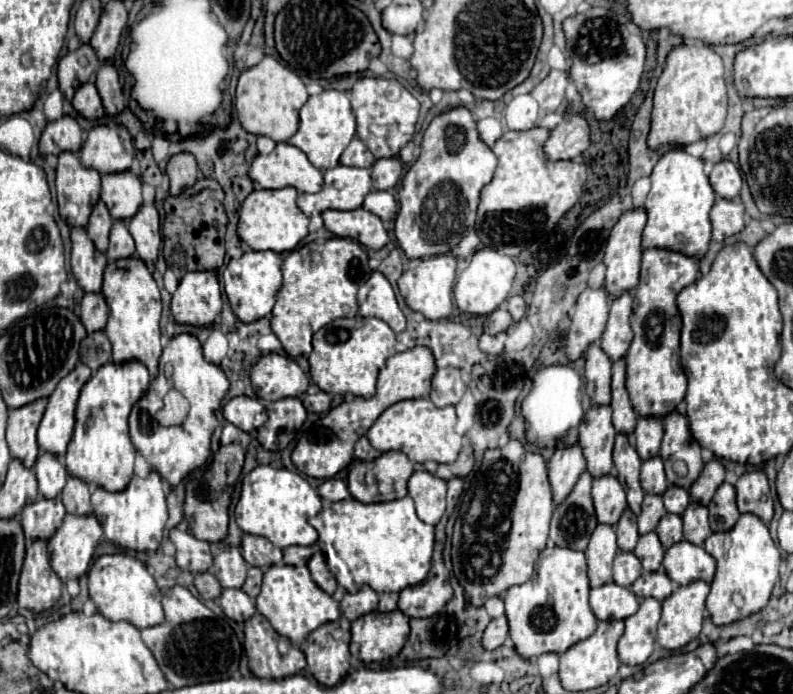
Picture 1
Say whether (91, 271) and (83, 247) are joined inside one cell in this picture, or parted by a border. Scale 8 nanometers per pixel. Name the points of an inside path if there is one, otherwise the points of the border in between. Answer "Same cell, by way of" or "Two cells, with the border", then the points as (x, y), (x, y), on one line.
Same cell, by way of (92, 270)

